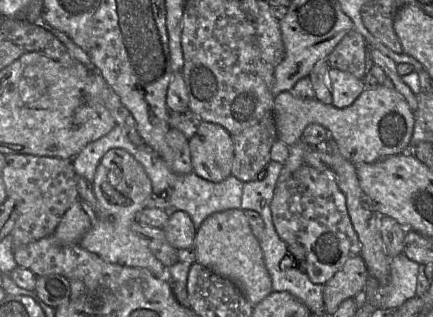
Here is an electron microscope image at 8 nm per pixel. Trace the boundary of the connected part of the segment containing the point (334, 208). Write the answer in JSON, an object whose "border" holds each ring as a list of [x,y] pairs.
{"border":[[[304,163],[283,183],[277,183],[270,204],[272,220],[279,237],[288,244],[299,244],[306,251],[304,272],[314,284],[325,285],[351,257],[360,255],[361,246],[332,170],[319,171]]]}

